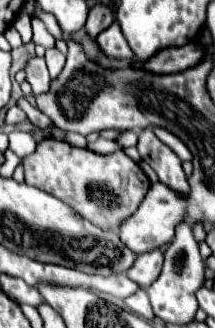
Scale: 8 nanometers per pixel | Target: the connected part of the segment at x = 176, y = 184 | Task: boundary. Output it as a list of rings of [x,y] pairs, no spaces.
[[[151,128],[139,132],[137,150],[167,188],[171,188],[179,196],[189,196],[189,182],[181,168],[181,160],[153,134]]]

